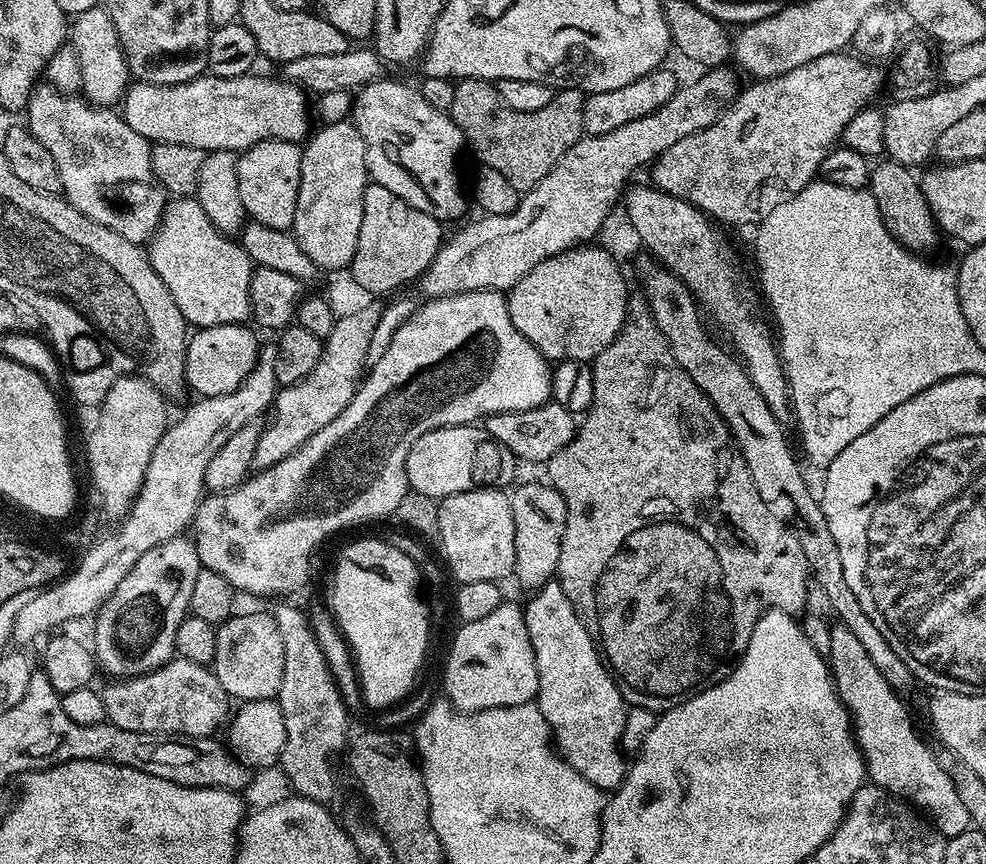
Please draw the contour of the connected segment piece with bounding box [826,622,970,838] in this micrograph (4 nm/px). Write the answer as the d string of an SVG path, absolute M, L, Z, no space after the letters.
M843 622L836 623L837 625L831 630L828 638L828 652L826 648L826 656L829 661L829 671L832 673L833 684L836 687L836 692L839 694L840 700L847 707L849 719L853 726L853 735L856 738L856 743L860 747L860 752L864 756L864 765L865 765L865 773L869 778L869 781L878 786L892 795L896 795L900 798L911 800L911 803L919 810L922 811L925 815L931 817L934 821L934 827L937 831L941 833L941 835L945 838L951 838L957 836L958 834L962 834L963 832L969 831L970 821L968 818L968 811L966 810L966 806L962 803L962 798L958 798L958 790L954 790L954 782L952 781L952 776L950 774L946 774L946 770L942 770L942 766L938 766L938 762L936 761L936 753L916 734L913 726L912 720L910 718L910 714L902 702L901 696L894 688L890 686L888 682L886 682L886 678L883 678L882 672L878 670L878 666L874 665L874 662L870 659L870 654L867 653L865 649L863 649L862 642L859 641L857 637L849 630L847 626Z

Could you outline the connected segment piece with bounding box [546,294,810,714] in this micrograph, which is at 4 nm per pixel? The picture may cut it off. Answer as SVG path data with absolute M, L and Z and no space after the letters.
M636 294L629 299L628 317L620 327L620 333L614 342L610 342L610 346L597 354L591 365L594 378L592 405L583 413L575 438L562 446L562 450L558 450L558 454L554 454L546 465L547 483L556 488L566 502L566 530L562 534L562 554L558 554L555 579L600 649L625 705L644 707L659 714L670 711L686 702L689 696L723 680L743 656L758 618L769 608L793 614L803 613L808 606L806 590L810 586L810 573L802 546L798 546L798 538L794 538L792 531L781 520L774 518L774 514L770 514L766 502L758 498L750 470L734 447L731 432L706 394L694 386L690 374L686 374L686 370L678 366L674 354L670 354L666 338L658 330L643 295Z

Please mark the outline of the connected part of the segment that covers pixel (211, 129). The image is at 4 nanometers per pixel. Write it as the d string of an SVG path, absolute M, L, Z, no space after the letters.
M211 74L197 76L185 84L145 84L129 83L123 97L122 115L126 126L142 134L150 142L157 144L177 144L178 146L194 146L205 154L226 150L242 153L250 146L267 140L303 141L309 135L308 112L310 116L310 100L305 89L291 81L270 80L266 76L249 74L238 78L218 78Z

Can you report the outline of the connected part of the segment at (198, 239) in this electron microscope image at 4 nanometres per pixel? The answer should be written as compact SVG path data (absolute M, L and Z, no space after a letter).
M176 198L165 207L160 225L147 243L146 255L158 278L166 282L166 290L178 302L185 321L197 329L223 324L244 324L252 314L252 274L254 265L246 250L233 237L223 236L214 222L206 218L206 210L194 198Z

